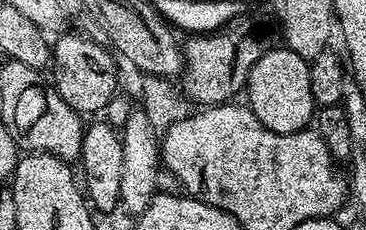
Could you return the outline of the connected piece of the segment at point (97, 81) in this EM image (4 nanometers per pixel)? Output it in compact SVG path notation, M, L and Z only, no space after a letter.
M68 32L58 35L56 37L57 44L55 40L52 45L51 69L53 68L53 76L51 75L51 83L57 89L59 98L63 98L63 102L67 102L67 106L71 106L78 114L104 113L107 102L111 102L111 98L118 95L119 92L119 88L117 88L118 61L104 43L96 44L89 36Z

